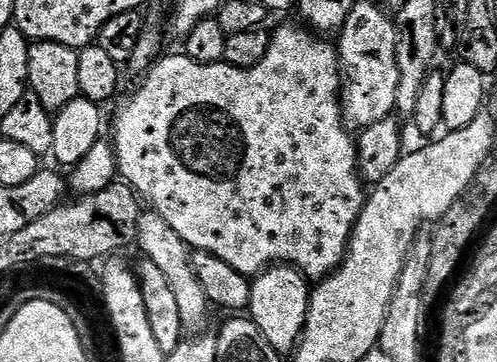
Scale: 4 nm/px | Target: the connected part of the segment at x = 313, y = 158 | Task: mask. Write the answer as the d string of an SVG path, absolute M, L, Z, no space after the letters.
M288 23L285 27L278 28L277 31L273 30L271 32L270 49L266 49L266 57L262 57L262 61L258 61L258 65L253 67L235 67L223 61L218 63L199 63L190 58L187 53L180 53L180 55L165 54L148 68L146 74L141 78L145 79L141 81L140 88L121 105L120 112L116 115L116 128L113 129L112 136L110 136L111 142L116 149L116 166L119 178L123 182L129 183L141 200L148 202L149 199L152 202L149 203L151 208L164 218L166 223L170 225L170 229L174 229L174 233L178 233L178 237L182 237L182 241L187 243L192 251L205 251L214 257L222 257L222 261L226 261L226 265L234 265L234 269L238 269L238 273L249 277L255 277L260 272L267 271L273 265L296 267L304 274L305 279L309 281L319 281L332 274L340 266L341 261L344 259L344 254L348 251L348 242L352 240L352 230L362 213L366 198L366 187L361 180L360 170L356 167L356 139L353 132L349 130L344 122L344 112L342 110L342 72L340 69L340 52L337 44L335 42L327 43L324 40L327 38L313 33L307 26L299 26L295 27L294 24Z

